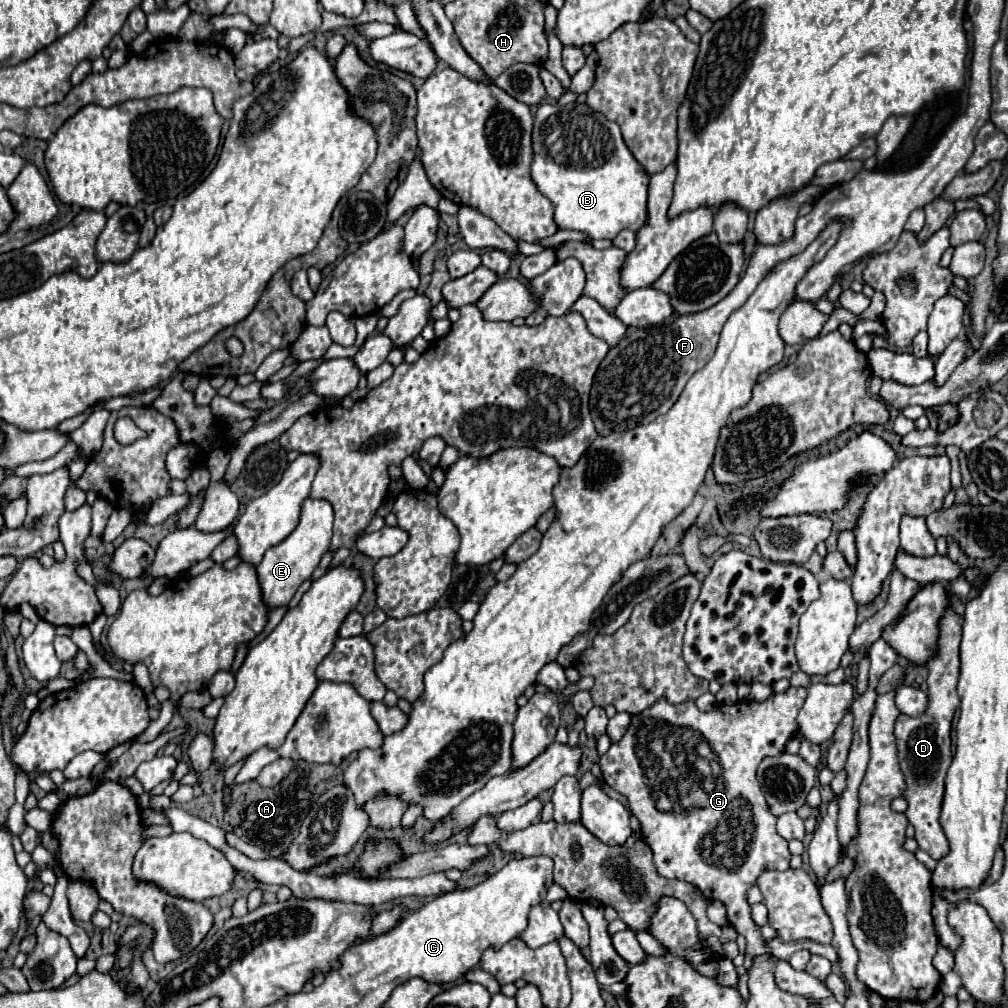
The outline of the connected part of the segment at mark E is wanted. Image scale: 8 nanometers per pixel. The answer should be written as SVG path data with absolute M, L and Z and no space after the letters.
M307 498L303 502L301 520L299 526L277 546L269 548L261 560L261 564L255 568L261 588L261 598L269 610L287 606L297 588L311 578L313 570L319 566L321 556L329 550L331 544L331 528L333 528L333 508L329 508L327 500L311 500Z

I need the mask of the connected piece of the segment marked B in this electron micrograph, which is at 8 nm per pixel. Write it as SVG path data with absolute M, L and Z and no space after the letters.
M541 104L535 116L535 128L533 128L533 166L531 166L531 176L533 182L537 184L537 188L553 202L555 206L555 222L561 230L579 230L583 234L587 234L589 238L597 240L597 238L615 238L623 228L637 232L639 228L645 226L647 222L647 184L649 184L649 174L645 172L645 168L633 158L633 154L629 152L629 148L625 146L619 126L611 120L607 120L603 114L593 112L587 104L567 104L567 106L557 106L557 104Z

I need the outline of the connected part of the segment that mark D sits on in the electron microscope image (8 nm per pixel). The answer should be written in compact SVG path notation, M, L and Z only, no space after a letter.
M947 608L941 618L941 634L939 634L939 650L937 656L929 660L929 678L927 678L927 694L929 708L925 714L911 718L899 714L895 722L895 738L899 752L899 766L905 778L905 790L901 798L907 800L905 816L915 826L915 840L921 850L925 850L933 860L941 860L949 854L949 840L939 824L941 802L945 792L945 774L951 766L951 720L959 704L957 696L957 680L959 680L959 642L961 642L961 624L953 608Z

